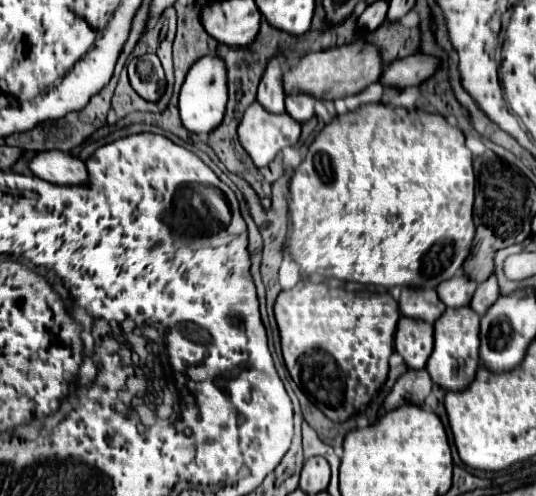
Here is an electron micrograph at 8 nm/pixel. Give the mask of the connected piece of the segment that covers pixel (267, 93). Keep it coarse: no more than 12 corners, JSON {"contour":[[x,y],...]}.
{"contour":[[272,59],[258,85],[256,101],[274,115],[284,113],[280,71]]}

